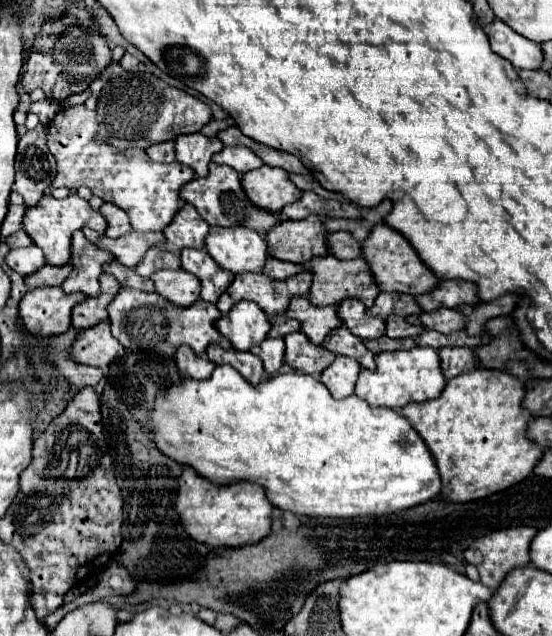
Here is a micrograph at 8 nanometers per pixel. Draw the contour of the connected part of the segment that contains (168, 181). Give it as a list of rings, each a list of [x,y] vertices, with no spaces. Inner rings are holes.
[[[83,105],[63,107],[55,115],[55,119],[47,127],[47,145],[53,157],[57,159],[57,177],[51,183],[51,187],[75,189],[79,185],[85,185],[91,189],[93,195],[121,207],[129,215],[133,231],[163,231],[183,205],[179,199],[179,189],[195,177],[193,169],[177,161],[169,165],[149,161],[149,157],[141,149],[129,149],[121,153],[111,145],[95,143],[95,133],[95,111],[89,111]]]

